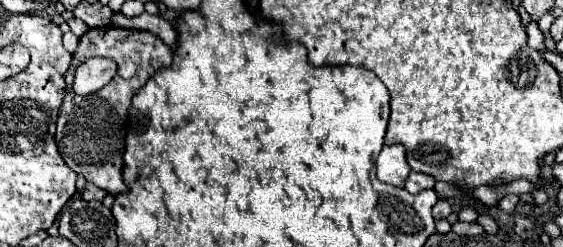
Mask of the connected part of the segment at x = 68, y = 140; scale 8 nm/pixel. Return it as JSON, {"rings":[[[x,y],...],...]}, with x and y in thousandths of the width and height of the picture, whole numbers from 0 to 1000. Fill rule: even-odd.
{"rings":[[[178,109],[178,117],[160,117],[142,150],[139,198],[128,223],[124,279],[117,287],[117,393],[103,449],[103,514],[96,547],[103,579],[103,611],[128,692],[135,692],[153,733],[174,749],[195,789],[227,773],[217,725],[224,449],[242,368],[284,271],[298,271],[302,255],[306,255],[306,198],[281,142],[263,126]],[[156,231],[199,231],[210,255],[210,296],[192,344],[185,344],[171,377],[142,393],[128,368],[128,320],[135,271]]]}

